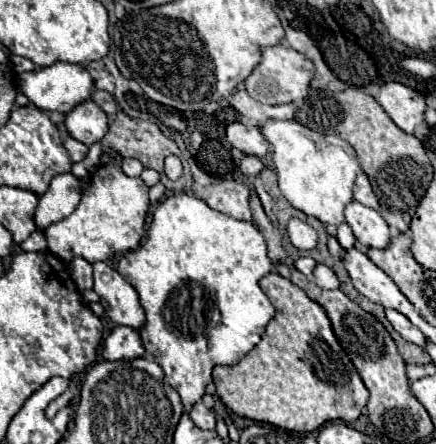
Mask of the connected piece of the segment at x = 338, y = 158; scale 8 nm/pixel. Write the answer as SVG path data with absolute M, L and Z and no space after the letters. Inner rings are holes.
M269 120L263 124L263 136L271 144L279 188L289 204L323 224L343 224L343 210L353 200L353 184L359 172L355 150L339 136L317 134L295 120Z

